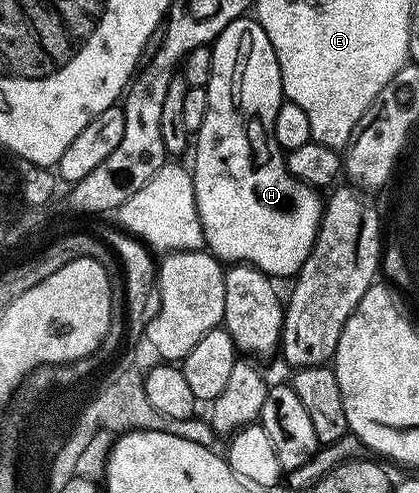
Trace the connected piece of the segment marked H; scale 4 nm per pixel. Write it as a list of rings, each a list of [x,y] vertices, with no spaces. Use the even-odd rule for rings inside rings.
[[[243,18],[233,20],[214,39],[210,53],[212,74],[205,86],[208,114],[204,114],[204,126],[200,126],[192,144],[194,193],[206,248],[223,262],[253,264],[271,278],[293,278],[316,242],[324,200],[319,189],[300,182],[286,169],[286,157],[274,137],[276,110],[284,103],[282,75],[274,47],[257,19]]]

